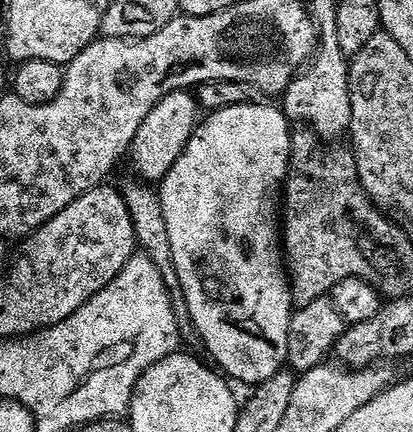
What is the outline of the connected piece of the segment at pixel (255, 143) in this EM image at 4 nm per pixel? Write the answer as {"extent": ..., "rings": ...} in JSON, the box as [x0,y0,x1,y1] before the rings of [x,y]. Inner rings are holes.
{"extent":[158,101,295,387],"rings":[[[258,101],[223,107],[219,111],[212,112],[207,118],[209,119],[207,121],[205,119],[192,135],[182,157],[174,163],[173,169],[161,180],[158,188],[159,200],[162,212],[165,213],[166,225],[169,228],[170,244],[173,245],[173,259],[178,271],[178,279],[183,287],[185,304],[187,303],[193,323],[214,359],[212,362],[228,378],[237,379],[243,383],[251,384],[251,387],[256,387],[275,378],[288,362],[288,343],[291,337],[295,302],[283,254],[281,212],[287,176],[293,167],[293,154],[291,155],[291,130],[293,129],[289,118],[278,106],[261,105]]]}

